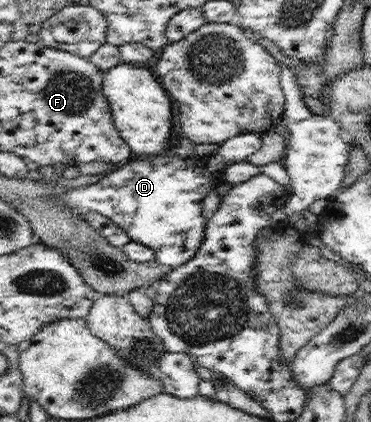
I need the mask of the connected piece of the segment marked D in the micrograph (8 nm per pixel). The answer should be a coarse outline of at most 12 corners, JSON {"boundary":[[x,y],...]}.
{"boundary":[[264,144],[140,156],[63,199],[176,269],[208,236],[205,198]]}

